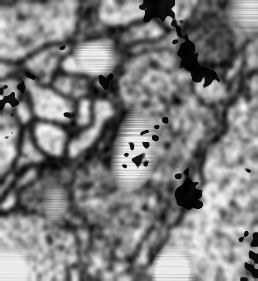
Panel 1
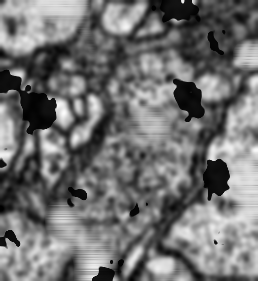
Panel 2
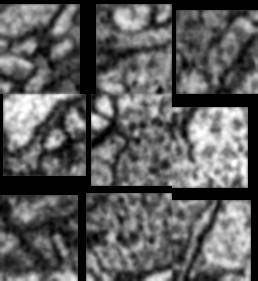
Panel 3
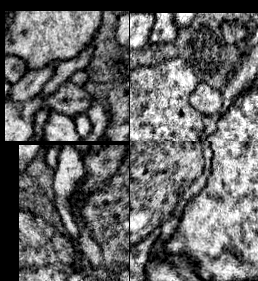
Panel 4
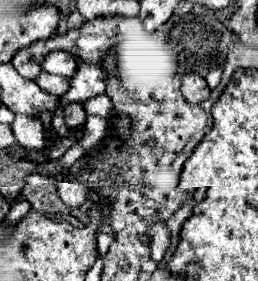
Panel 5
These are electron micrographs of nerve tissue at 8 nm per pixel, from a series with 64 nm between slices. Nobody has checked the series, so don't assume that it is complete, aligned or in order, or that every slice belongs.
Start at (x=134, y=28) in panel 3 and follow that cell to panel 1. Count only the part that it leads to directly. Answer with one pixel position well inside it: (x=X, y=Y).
(x=116, y=14)

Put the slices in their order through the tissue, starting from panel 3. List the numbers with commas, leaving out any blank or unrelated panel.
3, 4, 2, 1, 5

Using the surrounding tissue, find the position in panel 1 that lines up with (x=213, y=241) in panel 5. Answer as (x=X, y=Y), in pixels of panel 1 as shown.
(x=198, y=239)

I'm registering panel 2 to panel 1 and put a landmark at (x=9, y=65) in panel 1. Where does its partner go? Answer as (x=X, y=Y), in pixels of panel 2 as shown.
(x=6, y=65)

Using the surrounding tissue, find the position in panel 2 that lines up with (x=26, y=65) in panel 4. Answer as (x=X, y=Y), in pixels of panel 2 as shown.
(x=15, y=53)

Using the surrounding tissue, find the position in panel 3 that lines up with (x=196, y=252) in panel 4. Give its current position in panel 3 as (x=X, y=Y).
(x=204, y=276)

